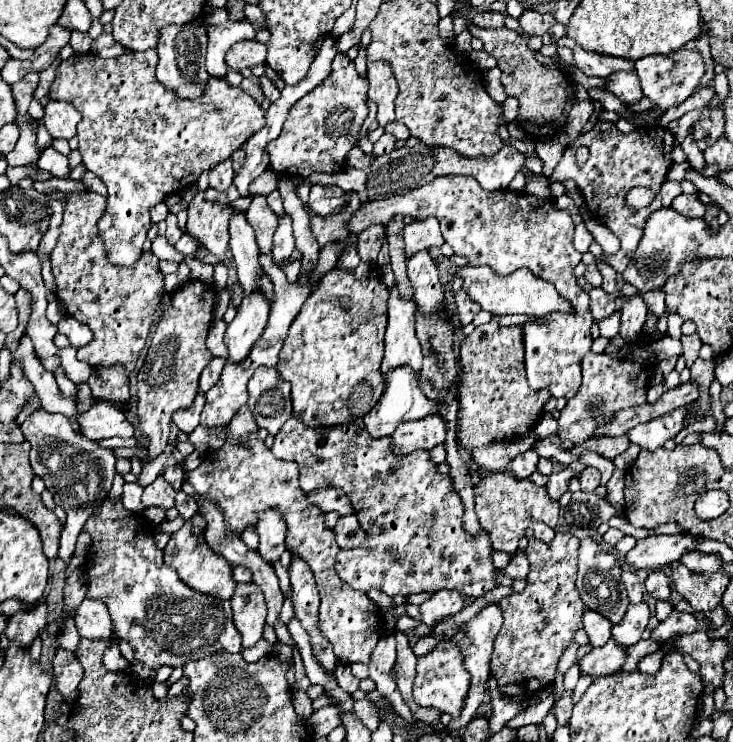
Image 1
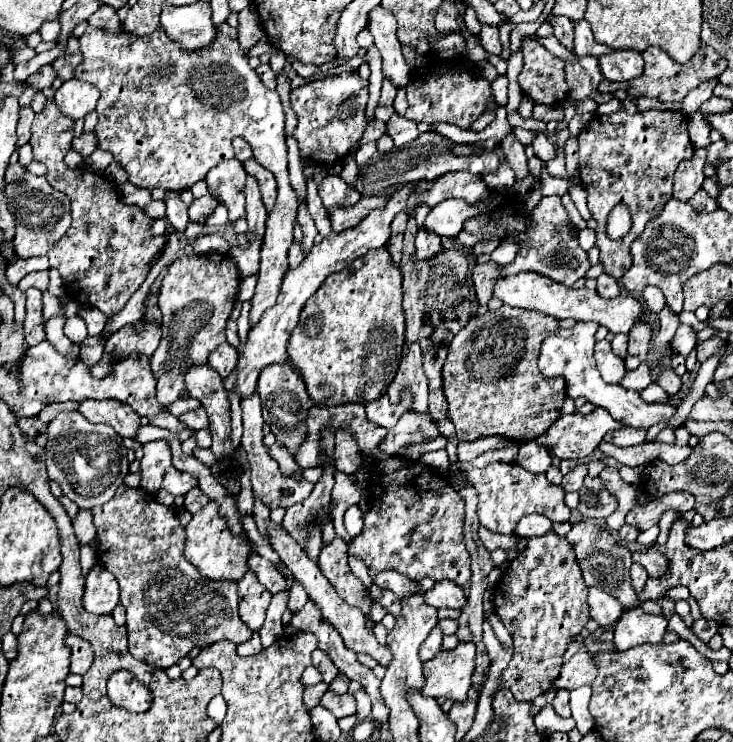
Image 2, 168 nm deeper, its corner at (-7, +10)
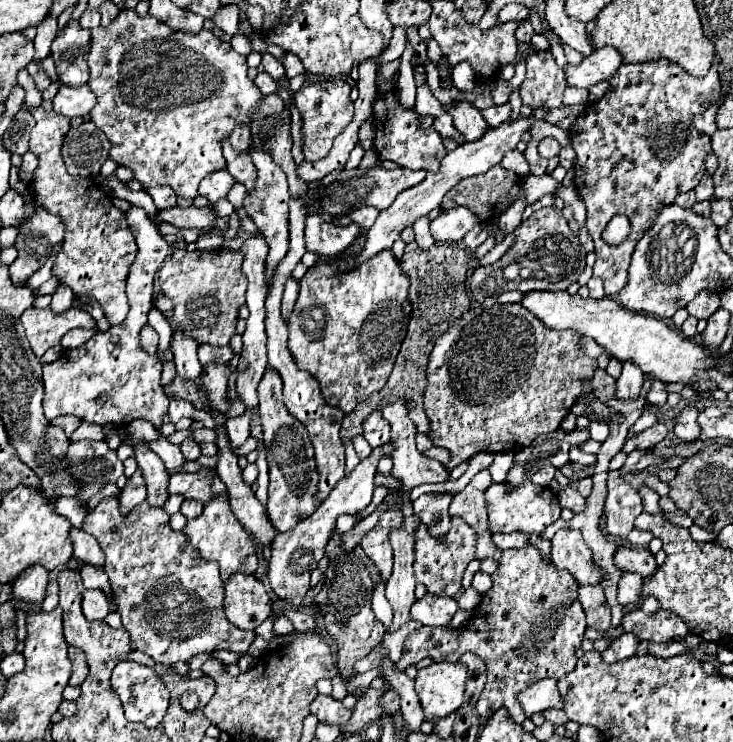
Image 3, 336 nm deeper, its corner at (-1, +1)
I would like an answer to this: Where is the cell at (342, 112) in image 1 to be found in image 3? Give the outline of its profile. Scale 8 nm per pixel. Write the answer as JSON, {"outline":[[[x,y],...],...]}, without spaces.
{"outline":[[[342,78],[324,80],[324,82],[304,82],[304,86],[296,92],[296,106],[302,114],[302,132],[304,132],[304,156],[306,160],[320,160],[324,158],[334,138],[352,122],[354,104],[350,100],[350,84]]]}

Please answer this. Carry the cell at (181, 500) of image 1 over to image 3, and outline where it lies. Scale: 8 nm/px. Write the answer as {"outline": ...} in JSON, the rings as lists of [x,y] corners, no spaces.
{"outline":[[[184,500],[184,504],[182,504],[182,514],[186,516],[186,518],[198,518],[200,514],[202,514],[202,508],[204,508],[204,504],[202,502],[194,502],[194,500]]]}

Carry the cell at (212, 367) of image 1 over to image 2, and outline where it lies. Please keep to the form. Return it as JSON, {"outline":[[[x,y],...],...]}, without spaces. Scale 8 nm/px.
{"outline":[[[222,343],[216,351],[210,353],[208,365],[210,365],[222,379],[226,379],[226,377],[232,373],[234,365],[236,365],[236,357],[238,357],[238,351],[236,351],[232,345]]]}

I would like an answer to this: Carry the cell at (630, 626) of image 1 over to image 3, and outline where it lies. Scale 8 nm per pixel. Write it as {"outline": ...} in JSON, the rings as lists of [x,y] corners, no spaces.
{"outline":[[[622,634],[608,650],[602,652],[602,660],[606,664],[614,664],[614,662],[620,662],[620,660],[626,660],[626,658],[636,654],[638,644],[640,644],[640,640],[634,634]]]}

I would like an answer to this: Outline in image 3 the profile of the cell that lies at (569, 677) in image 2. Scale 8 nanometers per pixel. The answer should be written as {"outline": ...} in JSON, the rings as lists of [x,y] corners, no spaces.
{"outline":[[[546,678],[532,684],[524,692],[520,692],[518,702],[524,714],[532,716],[534,712],[544,712],[548,708],[562,708],[562,696],[558,694],[556,686],[558,686],[558,680]]]}

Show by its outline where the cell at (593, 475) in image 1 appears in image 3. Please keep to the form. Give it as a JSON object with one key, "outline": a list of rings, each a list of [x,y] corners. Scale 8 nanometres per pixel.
{"outline":[[[618,471],[608,477],[608,498],[606,498],[606,532],[612,536],[626,538],[634,528],[634,520],[642,514],[644,504],[638,494],[628,482],[624,482]]]}

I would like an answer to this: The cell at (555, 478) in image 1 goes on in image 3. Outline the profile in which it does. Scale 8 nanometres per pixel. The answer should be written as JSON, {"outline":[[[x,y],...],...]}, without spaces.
{"outline":[[[570,484],[564,490],[560,490],[558,498],[560,498],[560,506],[562,508],[570,508],[574,512],[582,512],[586,508],[586,498],[576,490],[574,484]]]}

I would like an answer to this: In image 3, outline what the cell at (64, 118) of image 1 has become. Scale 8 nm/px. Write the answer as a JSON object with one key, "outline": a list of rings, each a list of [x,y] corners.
{"outline":[[[62,84],[54,98],[54,112],[66,118],[86,116],[94,106],[96,106],[96,96],[88,84],[76,86],[76,88]]]}

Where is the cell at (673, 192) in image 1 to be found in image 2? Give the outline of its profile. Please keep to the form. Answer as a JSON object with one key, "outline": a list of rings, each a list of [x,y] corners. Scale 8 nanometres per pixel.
{"outline":[[[694,147],[692,159],[680,161],[674,173],[674,191],[672,197],[680,201],[688,201],[704,181],[704,163],[706,163],[706,149]]]}

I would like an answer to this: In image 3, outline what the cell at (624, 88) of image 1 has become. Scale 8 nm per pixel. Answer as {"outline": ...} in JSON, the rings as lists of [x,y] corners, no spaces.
{"outline":[[[594,48],[594,52],[586,56],[578,66],[566,64],[566,84],[574,88],[590,88],[602,80],[610,80],[610,76],[616,74],[620,64],[622,58],[616,48]]]}

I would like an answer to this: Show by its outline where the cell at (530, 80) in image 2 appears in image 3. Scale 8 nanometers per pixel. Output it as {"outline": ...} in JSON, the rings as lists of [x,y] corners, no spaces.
{"outline":[[[550,50],[540,54],[530,54],[526,60],[528,74],[520,86],[520,96],[532,110],[536,106],[558,108],[562,106],[562,96],[566,88],[566,78],[562,68],[554,62]]]}

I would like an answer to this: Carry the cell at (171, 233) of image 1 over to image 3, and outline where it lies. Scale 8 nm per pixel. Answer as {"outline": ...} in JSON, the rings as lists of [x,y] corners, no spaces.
{"outline":[[[154,186],[148,190],[148,194],[152,196],[154,204],[158,208],[170,208],[170,206],[176,206],[176,194],[170,186]]]}

